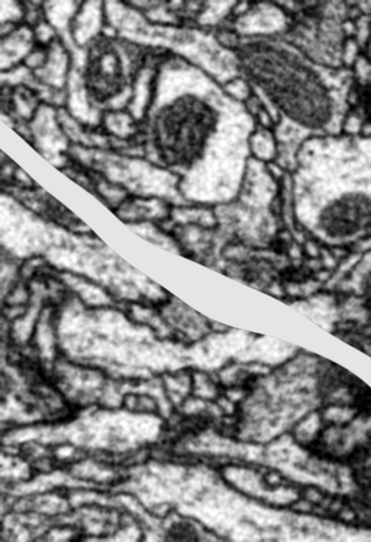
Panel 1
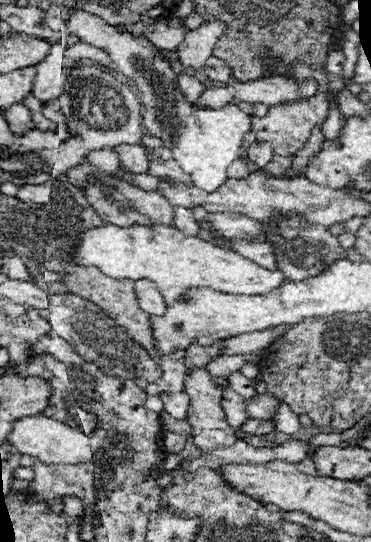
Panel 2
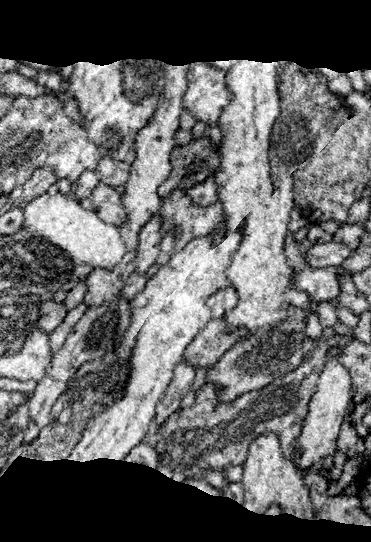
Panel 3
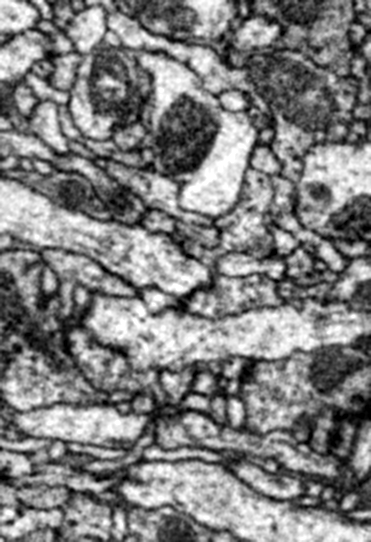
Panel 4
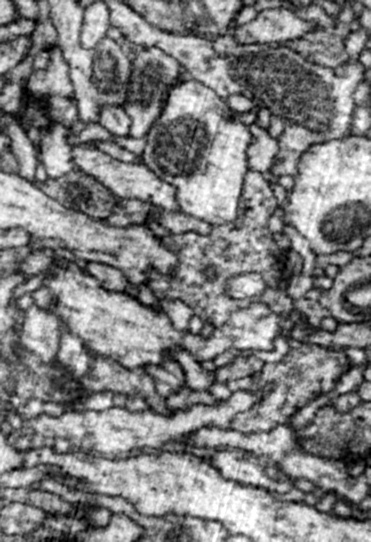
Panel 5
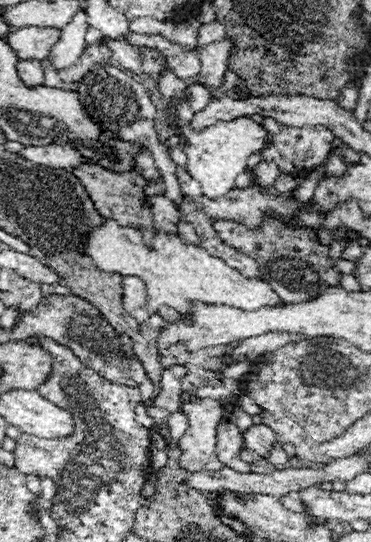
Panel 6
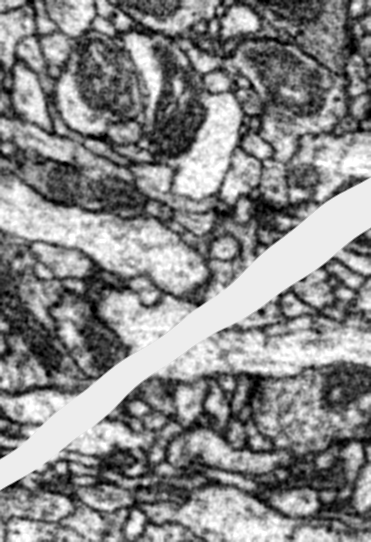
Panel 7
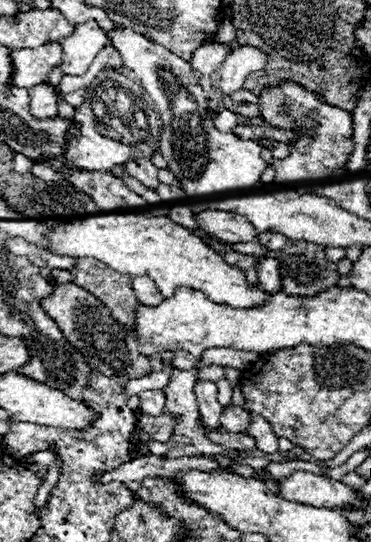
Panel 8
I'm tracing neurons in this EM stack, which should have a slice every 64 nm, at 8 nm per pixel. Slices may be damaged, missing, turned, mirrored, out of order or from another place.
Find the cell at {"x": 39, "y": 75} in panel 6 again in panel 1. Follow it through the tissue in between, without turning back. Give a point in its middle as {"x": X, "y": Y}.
{"x": 54, "y": 147}

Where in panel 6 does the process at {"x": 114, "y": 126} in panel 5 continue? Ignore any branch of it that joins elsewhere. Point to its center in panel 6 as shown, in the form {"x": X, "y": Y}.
{"x": 145, "y": 164}

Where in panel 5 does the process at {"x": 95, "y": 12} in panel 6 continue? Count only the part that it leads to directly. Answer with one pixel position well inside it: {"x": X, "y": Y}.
{"x": 197, "y": 144}

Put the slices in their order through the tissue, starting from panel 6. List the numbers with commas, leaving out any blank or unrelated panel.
6, 2, 8, 3, 7, 4, 1, 5

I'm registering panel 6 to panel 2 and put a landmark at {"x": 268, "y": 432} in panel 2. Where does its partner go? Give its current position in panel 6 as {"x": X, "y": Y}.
{"x": 254, "y": 461}

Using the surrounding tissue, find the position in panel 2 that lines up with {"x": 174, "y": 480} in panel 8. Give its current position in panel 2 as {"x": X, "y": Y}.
{"x": 202, "y": 473}

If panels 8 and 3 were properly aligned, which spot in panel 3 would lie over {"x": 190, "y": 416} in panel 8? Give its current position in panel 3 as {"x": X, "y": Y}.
{"x": 348, "y": 274}

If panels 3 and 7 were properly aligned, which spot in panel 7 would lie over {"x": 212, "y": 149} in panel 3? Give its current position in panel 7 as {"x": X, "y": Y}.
{"x": 332, "y": 310}

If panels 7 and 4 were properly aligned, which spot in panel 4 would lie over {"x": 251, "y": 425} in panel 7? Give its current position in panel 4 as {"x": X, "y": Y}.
{"x": 239, "y": 408}

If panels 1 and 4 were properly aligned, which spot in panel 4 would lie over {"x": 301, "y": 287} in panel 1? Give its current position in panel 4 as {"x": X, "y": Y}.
{"x": 304, "y": 293}

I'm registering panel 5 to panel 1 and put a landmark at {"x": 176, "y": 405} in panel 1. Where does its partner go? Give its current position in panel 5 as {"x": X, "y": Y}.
{"x": 171, "y": 401}

